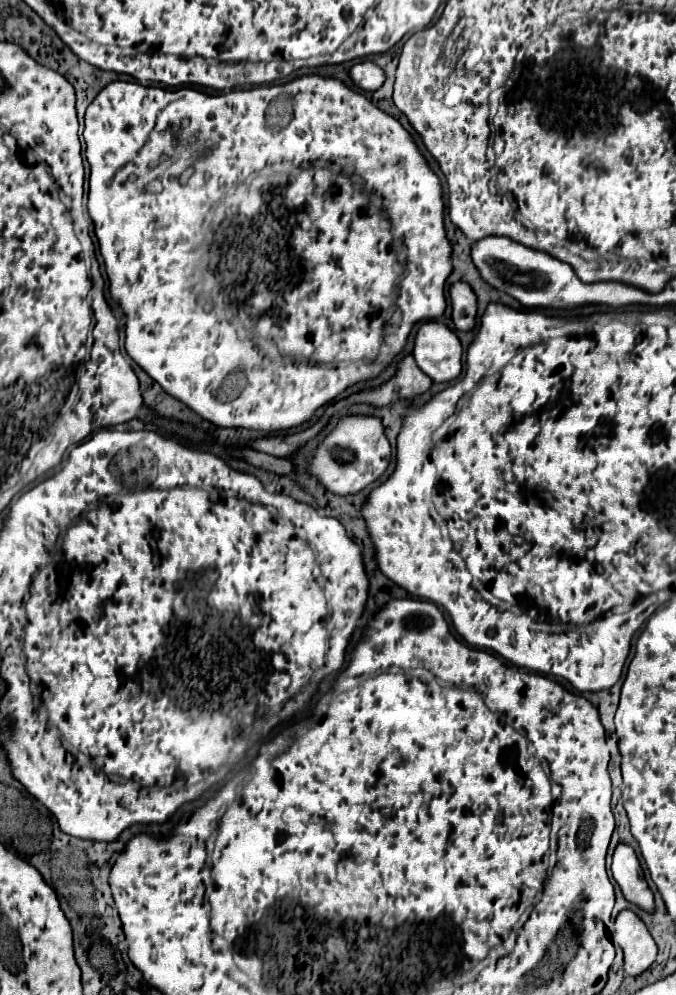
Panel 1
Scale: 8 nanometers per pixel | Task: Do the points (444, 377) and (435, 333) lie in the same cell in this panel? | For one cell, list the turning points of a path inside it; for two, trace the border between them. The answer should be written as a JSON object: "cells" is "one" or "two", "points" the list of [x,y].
{"cells":"one","points":[[449,374],[456,358]]}

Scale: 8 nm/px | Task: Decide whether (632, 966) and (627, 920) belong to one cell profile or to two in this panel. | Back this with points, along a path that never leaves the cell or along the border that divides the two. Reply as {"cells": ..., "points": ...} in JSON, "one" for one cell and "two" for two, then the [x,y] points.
{"cells":"one","points":[[630,943]]}

